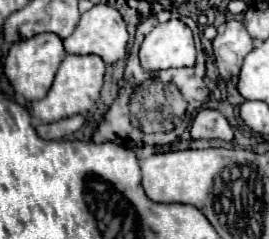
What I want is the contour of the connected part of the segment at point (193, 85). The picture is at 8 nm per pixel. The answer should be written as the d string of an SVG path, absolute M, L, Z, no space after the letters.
M194 21L194 25L190 27L194 31L194 41L198 47L198 57L196 57L196 65L194 67L182 67L180 75L168 75L166 81L174 83L178 87L178 91L182 93L182 97L186 99L188 107L186 107L186 115L192 115L194 111L198 111L202 107L204 101L208 101L210 89L206 83L206 69L204 69L204 51L200 45L200 29L198 23Z

